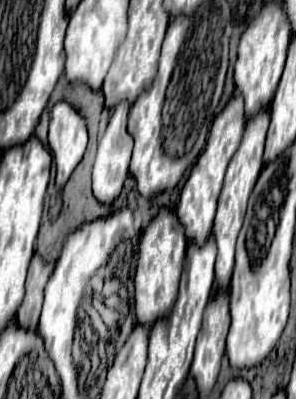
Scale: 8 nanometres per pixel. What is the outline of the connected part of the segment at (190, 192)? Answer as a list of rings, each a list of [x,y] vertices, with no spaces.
[[[235,91],[231,95],[231,99],[227,101],[227,105],[223,107],[223,111],[215,117],[215,121],[209,129],[205,149],[201,151],[199,159],[191,167],[191,173],[189,173],[189,177],[181,189],[177,215],[179,215],[179,219],[187,231],[187,237],[195,243],[203,243],[205,237],[211,233],[215,209],[217,209],[217,199],[219,199],[221,185],[223,185],[223,175],[225,175],[225,169],[227,169],[233,153],[237,151],[237,147],[241,143],[245,121],[247,121],[247,115],[245,115],[245,109],[241,107],[241,95],[237,95],[237,91]]]

